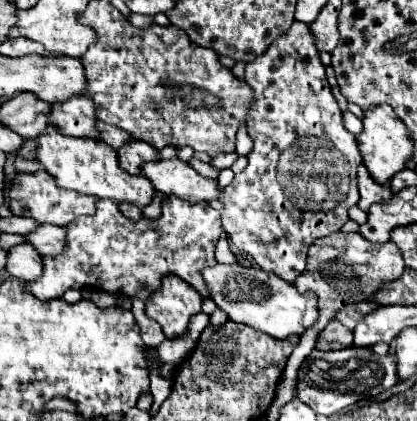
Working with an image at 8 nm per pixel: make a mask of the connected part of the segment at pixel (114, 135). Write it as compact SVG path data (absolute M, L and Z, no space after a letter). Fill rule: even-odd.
M99 121L97 129L101 131L101 141L105 141L107 145L115 147L115 149L121 149L121 145L127 145L127 141L131 141L133 137L129 137L129 133L125 133L123 129L117 129L115 125L105 125L103 121Z

